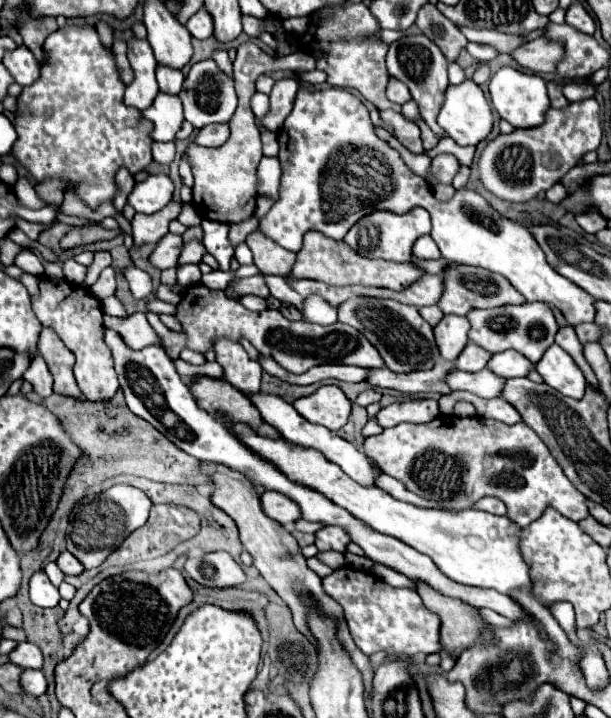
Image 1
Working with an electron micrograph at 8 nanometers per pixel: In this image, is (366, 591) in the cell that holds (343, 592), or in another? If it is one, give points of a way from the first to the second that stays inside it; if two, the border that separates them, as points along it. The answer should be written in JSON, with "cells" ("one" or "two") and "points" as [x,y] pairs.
{"cells":"one","points":[[354,594]]}

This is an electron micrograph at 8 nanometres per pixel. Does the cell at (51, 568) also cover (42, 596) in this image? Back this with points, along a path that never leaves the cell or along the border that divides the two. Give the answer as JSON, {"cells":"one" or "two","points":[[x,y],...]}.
{"cells":"two","points":[[43,570],[44,573],[48,576],[49,582],[52,582],[52,585],[55,585],[58,588]]}

